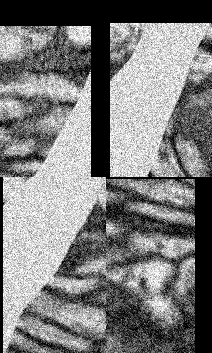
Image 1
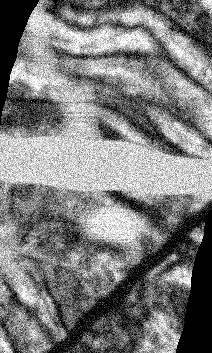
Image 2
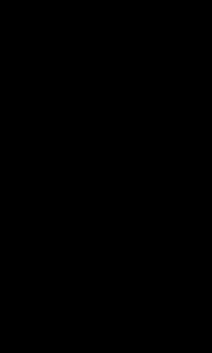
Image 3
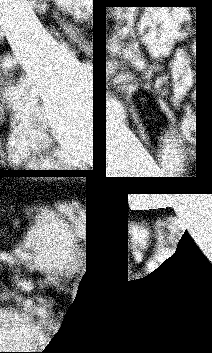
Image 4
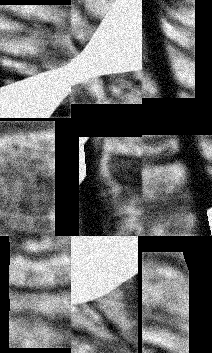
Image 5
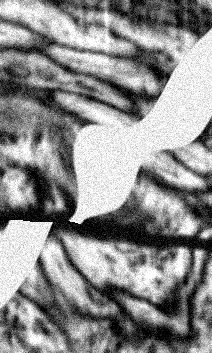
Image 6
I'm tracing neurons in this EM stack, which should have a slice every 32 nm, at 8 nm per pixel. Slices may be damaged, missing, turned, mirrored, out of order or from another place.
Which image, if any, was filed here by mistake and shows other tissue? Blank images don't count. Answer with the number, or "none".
4

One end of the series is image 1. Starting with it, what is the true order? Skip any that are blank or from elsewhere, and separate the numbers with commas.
1, 5, 2, 6

